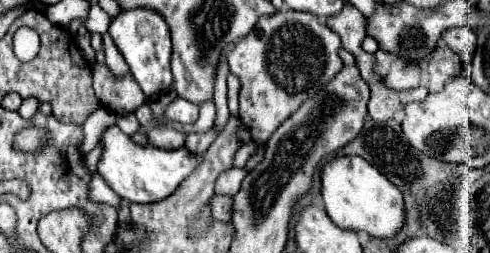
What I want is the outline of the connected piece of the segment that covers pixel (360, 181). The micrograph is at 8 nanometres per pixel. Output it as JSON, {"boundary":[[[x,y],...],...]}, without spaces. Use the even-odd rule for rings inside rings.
{"boundary":[[[334,157],[320,171],[320,193],[328,217],[342,229],[366,231],[372,237],[394,237],[404,225],[402,193],[364,157]]]}

